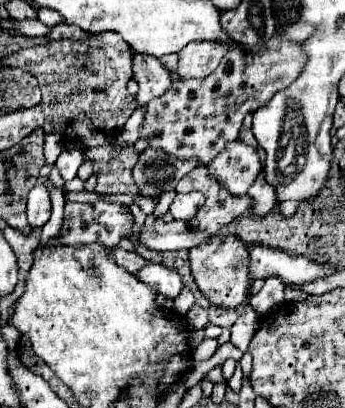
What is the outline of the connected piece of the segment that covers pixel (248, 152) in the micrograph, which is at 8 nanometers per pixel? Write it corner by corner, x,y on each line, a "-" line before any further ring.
236,140
228,144
212,164
208,164
208,172
218,178
232,194
246,194
252,182
260,172
260,158
252,146

